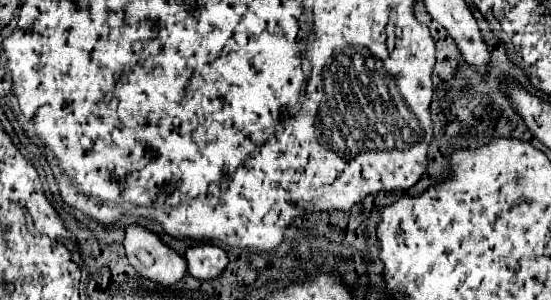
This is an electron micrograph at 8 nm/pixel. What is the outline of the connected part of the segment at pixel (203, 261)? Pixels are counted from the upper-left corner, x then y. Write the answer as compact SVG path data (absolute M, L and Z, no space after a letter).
M197 245L187 249L185 261L189 273L199 281L213 281L223 275L229 259L227 253L217 245Z

